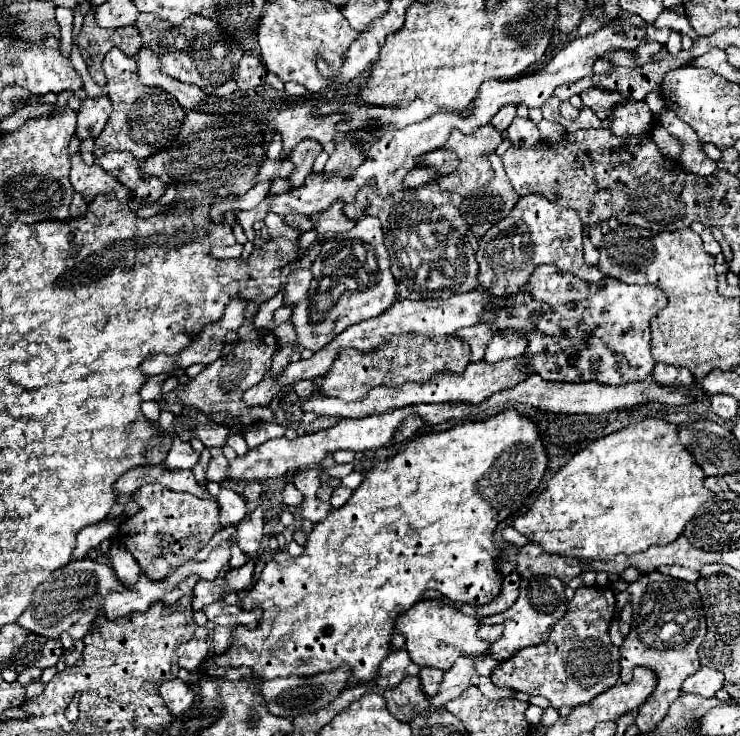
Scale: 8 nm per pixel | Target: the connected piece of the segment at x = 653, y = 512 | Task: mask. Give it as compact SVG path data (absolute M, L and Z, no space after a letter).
M653 417L597 439L593 445L573 455L573 459L547 483L547 489L539 495L535 505L525 515L515 517L513 527L531 541L543 545L547 553L609 561L619 553L633 555L647 551L651 545L673 543L697 509L713 497L713 491L705 489L703 481L703 469L695 463L689 449L679 443L679 427Z

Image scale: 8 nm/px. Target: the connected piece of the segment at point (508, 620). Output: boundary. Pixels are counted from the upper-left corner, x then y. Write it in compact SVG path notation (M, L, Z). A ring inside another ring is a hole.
M539 575L537 579L523 579L521 581L521 595L515 601L513 607L507 611L493 615L491 623L501 623L505 627L503 635L491 645L491 657L497 661L507 661L513 657L517 651L531 647L531 645L541 645L547 641L549 633L553 631L555 623L561 621L567 613L567 597L565 597L565 585L557 577L543 577ZM531 593L531 597L529 597Z

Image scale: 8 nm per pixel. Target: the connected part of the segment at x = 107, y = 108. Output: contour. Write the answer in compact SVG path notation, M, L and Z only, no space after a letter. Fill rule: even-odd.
M109 95L101 97L85 97L81 103L81 109L77 113L77 137L83 141L87 137L97 137L111 113L111 101Z

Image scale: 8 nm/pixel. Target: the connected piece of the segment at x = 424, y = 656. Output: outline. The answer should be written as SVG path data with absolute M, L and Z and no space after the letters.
M437 599L417 601L407 613L399 617L399 621L395 623L395 629L397 633L405 635L407 639L405 649L409 651L411 661L417 663L419 667L437 667L441 671L447 671L461 655L479 657L489 651L489 643L477 639L479 621L475 617L463 615L461 609L455 609Z

